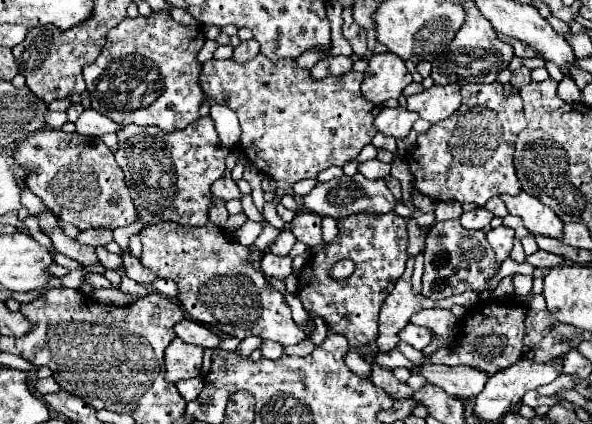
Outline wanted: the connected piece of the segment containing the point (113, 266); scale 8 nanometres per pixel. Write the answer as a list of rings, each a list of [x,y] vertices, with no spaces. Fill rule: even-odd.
[[[102,246],[100,248],[96,248],[96,254],[98,254],[98,260],[100,260],[100,264],[104,266],[104,268],[108,268],[108,270],[118,270],[118,268],[122,268],[122,260],[120,260],[120,256],[118,254],[110,254],[108,250],[104,250]]]

